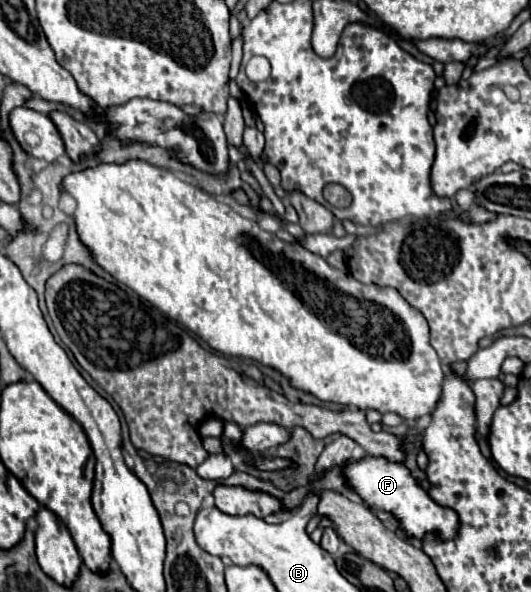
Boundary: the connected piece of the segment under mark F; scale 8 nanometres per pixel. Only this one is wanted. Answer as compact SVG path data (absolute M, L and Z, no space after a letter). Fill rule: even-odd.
M366 454L364 458L350 458L342 466L342 478L344 484L350 490L354 490L370 510L390 512L408 540L422 542L428 534L436 534L438 540L446 542L458 536L460 518L456 510L436 504L428 494L428 490L422 488L420 480L414 478L412 472L402 462L390 462L384 456L370 456L370 454Z

